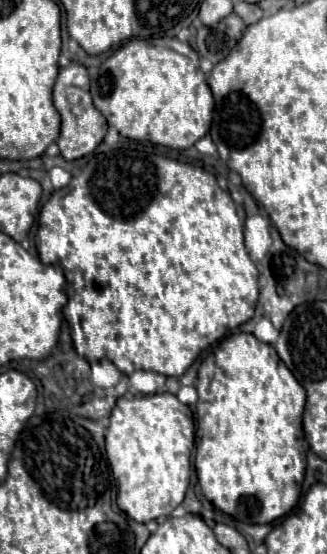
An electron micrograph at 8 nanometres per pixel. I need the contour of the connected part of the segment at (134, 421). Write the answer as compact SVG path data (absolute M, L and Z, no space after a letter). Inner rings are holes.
M157 393L157 395L135 395L131 399L119 397L111 413L111 423L107 427L105 447L107 447L107 459L111 463L111 471L119 483L117 505L133 521L147 523L151 519L163 519L169 517L177 505L181 505L190 482L195 426L190 409L175 395Z

